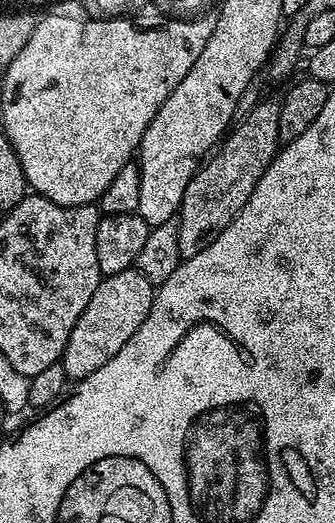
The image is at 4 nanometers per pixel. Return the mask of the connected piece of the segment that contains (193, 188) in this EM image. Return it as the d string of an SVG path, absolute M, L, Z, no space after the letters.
M261 100L245 116L241 125L238 123L220 141L219 147L202 163L191 178L183 194L179 213L179 254L182 258L199 254L206 246L211 246L223 230L247 206L251 190L263 178L267 166L279 151L279 110L280 103L274 100Z

